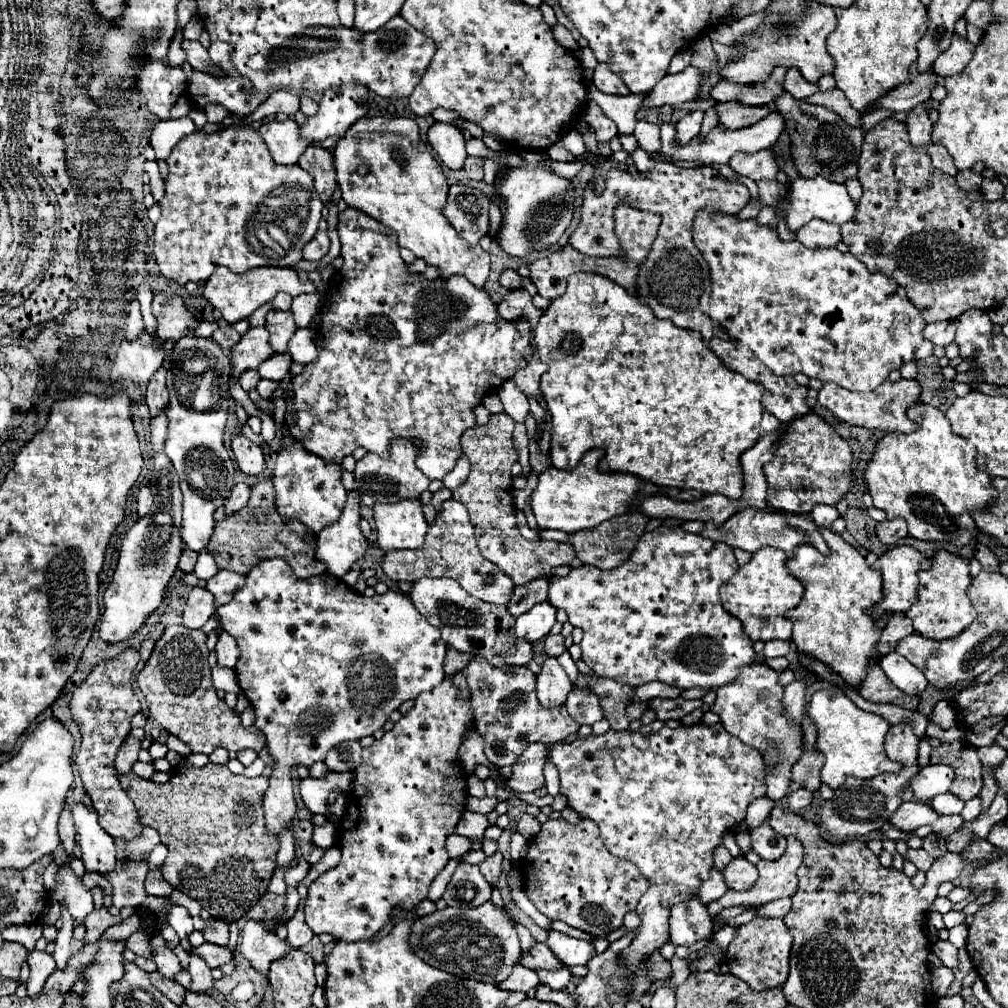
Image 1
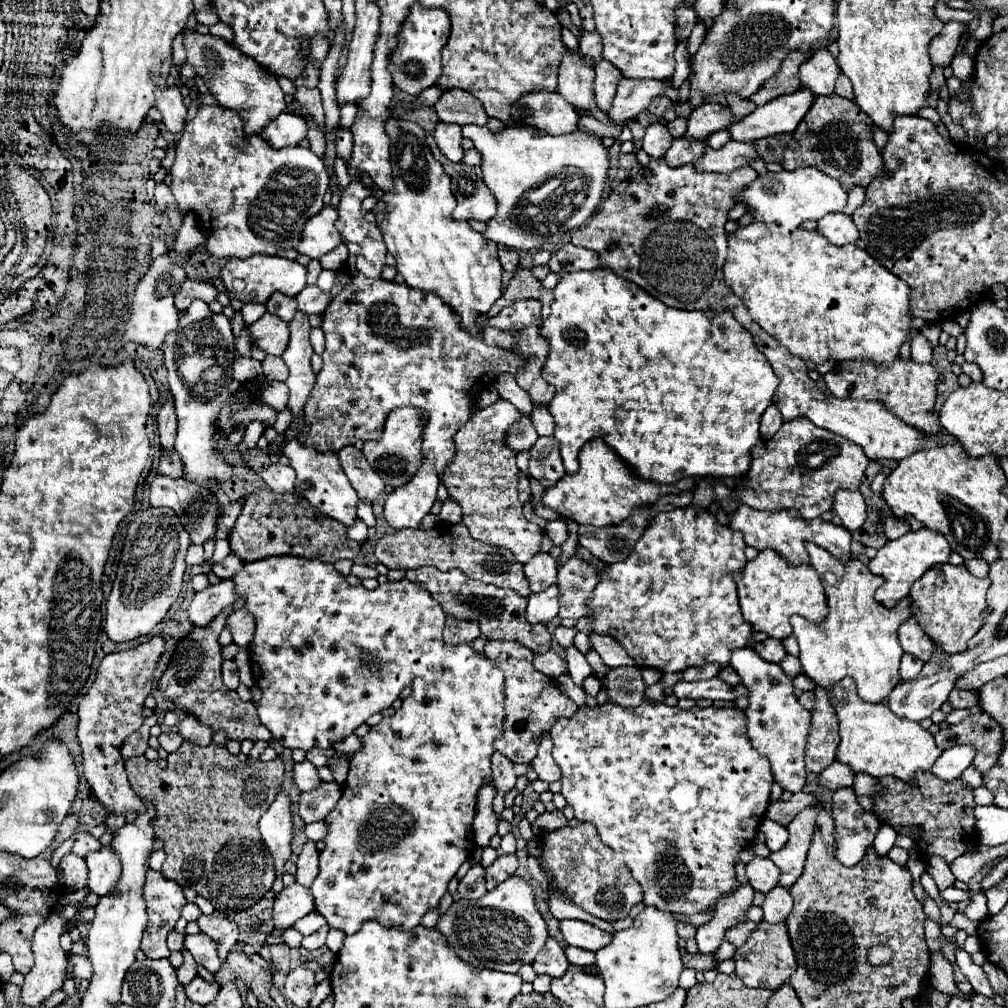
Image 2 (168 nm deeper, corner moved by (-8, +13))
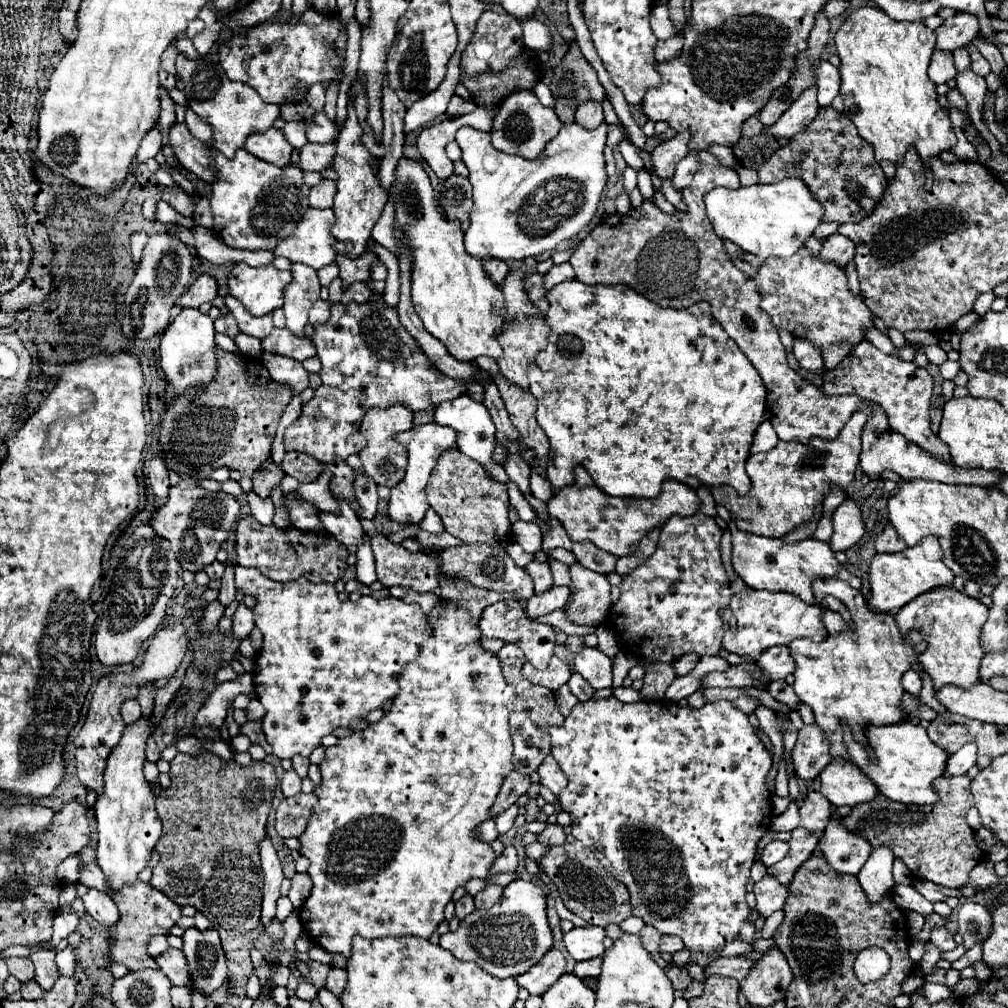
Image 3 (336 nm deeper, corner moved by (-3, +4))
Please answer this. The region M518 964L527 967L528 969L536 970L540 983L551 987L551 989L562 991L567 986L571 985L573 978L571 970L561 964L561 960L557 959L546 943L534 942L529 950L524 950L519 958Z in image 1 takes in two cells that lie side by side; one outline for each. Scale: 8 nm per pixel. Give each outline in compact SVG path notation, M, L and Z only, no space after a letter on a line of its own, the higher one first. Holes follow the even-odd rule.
M534 942L529 950L524 950L519 958L518 964L528 969L562 969L565 965L561 964L561 960L557 959L546 943Z
M566 966L557 970L537 969L536 973L540 983L554 990L562 991L573 981L571 970Z

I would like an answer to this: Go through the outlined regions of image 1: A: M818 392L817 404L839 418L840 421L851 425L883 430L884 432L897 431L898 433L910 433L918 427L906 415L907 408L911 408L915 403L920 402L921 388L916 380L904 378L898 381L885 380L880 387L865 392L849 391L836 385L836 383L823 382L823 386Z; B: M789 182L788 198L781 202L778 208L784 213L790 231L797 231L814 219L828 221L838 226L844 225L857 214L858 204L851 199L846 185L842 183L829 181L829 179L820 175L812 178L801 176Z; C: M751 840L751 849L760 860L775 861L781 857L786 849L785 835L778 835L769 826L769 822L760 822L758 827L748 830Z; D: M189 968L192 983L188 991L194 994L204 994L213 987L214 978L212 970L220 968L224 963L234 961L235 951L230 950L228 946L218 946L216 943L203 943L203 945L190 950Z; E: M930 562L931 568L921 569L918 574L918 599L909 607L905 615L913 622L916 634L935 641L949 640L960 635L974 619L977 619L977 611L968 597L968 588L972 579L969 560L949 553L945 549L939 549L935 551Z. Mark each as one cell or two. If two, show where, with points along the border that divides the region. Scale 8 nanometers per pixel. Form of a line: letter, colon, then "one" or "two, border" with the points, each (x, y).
A: one
B: one
C: one
D: two, border (191, 953), (198, 954), (211, 970)
E: one

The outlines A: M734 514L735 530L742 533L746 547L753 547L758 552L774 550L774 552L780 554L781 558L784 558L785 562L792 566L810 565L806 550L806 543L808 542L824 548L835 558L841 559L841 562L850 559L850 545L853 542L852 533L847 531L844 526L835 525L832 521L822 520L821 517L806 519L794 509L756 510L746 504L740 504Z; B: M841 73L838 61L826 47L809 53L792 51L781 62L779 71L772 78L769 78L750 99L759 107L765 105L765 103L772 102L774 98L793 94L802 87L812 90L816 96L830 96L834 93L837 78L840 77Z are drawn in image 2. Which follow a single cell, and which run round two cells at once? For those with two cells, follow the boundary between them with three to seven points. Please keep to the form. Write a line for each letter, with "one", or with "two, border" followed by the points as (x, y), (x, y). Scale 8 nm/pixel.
A: one
B: two, border (813, 52), (799, 66), (797, 71), (797, 76), (802, 86)

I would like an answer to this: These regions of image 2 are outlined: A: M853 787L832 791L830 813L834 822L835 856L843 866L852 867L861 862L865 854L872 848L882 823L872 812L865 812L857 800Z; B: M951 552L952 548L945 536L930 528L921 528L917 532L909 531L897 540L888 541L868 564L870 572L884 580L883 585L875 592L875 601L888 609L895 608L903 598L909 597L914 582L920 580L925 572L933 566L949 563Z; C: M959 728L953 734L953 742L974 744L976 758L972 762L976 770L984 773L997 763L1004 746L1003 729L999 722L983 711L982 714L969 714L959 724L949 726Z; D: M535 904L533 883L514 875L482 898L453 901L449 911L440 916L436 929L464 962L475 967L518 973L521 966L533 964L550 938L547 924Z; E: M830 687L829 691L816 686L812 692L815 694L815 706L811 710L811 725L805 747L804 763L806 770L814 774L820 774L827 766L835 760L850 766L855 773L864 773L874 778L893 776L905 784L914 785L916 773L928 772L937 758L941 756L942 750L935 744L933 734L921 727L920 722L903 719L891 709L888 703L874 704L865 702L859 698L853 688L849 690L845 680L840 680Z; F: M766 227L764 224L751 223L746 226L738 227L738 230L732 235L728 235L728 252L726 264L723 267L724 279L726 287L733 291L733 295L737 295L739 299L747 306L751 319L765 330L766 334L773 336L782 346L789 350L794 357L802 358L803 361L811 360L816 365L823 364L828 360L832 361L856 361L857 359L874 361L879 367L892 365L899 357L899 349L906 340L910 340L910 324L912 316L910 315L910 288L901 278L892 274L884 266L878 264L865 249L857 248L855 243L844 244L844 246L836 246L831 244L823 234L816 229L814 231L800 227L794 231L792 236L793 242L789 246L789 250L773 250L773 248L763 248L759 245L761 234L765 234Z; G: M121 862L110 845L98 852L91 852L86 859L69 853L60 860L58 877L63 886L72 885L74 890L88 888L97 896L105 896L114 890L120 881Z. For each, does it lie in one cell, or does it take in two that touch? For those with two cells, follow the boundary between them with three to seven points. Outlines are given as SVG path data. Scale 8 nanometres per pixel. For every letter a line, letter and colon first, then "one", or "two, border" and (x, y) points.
A: one
B: one
C: one
D: one
E: two, border (828, 691), (829, 703), (838, 720), (839, 743), (835, 755), (836, 759)
F: one
G: two, border (86, 859), (88, 873), (87, 887)

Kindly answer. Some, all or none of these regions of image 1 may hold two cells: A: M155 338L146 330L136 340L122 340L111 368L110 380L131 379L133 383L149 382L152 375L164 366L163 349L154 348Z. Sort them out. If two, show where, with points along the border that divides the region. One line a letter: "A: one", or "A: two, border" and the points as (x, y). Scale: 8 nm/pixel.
A: one

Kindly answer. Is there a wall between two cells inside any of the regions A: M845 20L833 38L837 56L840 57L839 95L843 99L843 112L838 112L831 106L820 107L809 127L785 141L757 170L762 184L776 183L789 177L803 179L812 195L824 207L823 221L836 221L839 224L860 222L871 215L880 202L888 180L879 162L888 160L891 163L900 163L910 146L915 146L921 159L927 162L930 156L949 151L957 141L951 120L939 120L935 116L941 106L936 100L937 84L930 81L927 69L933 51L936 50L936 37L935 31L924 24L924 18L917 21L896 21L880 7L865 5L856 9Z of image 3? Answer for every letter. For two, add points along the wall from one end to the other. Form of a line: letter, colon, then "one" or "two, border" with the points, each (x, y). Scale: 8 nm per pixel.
A: two, border (843, 111), (843, 114), (855, 127), (857, 133), (871, 146), (874, 157), (879, 161)

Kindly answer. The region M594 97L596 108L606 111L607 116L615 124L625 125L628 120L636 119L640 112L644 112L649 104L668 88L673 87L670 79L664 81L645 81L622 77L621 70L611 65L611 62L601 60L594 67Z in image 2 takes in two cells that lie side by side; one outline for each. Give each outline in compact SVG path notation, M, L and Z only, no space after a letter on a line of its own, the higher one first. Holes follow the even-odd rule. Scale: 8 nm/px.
M601 60L594 67L594 97L596 108L608 111L616 95L618 80L622 78L621 70L611 65L611 62Z
M622 77L618 80L616 95L606 114L615 124L625 125L628 120L636 119L653 99L671 87L670 79L645 81Z

